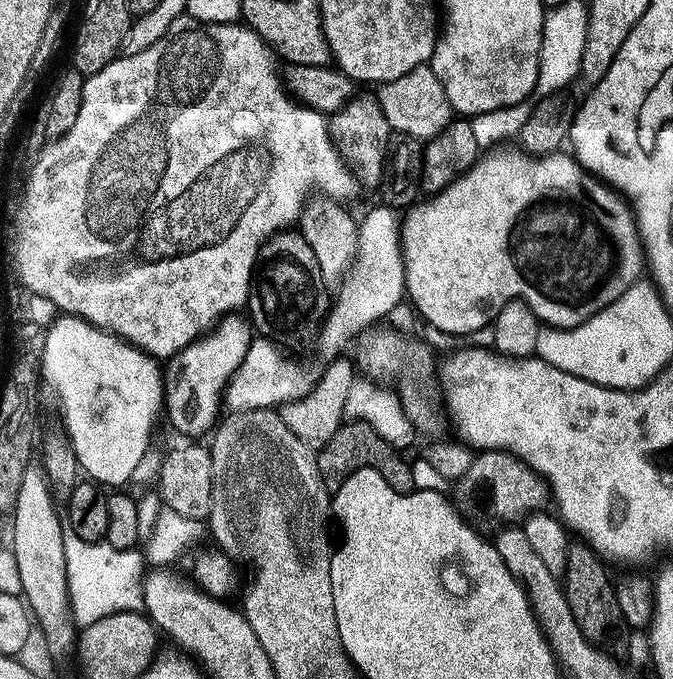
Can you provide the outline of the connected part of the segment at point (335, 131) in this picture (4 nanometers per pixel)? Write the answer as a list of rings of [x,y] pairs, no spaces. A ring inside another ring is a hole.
[[[375,95],[353,96],[350,102],[346,102],[346,106],[331,113],[330,127],[332,140],[336,143],[341,158],[348,164],[348,169],[356,175],[356,179],[365,189],[379,189],[384,183],[390,155],[390,141],[394,136],[392,127],[386,122],[386,114],[382,114],[379,99]]]

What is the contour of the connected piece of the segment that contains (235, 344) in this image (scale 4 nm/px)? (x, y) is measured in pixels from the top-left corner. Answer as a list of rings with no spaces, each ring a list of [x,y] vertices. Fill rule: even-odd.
[[[240,314],[225,316],[211,332],[170,357],[163,369],[163,411],[166,413],[166,420],[168,416],[169,422],[182,435],[188,436],[184,438],[207,437],[217,423],[216,415],[222,411],[222,397],[225,395],[228,381],[246,358],[248,347],[254,339],[251,323],[242,317]]]

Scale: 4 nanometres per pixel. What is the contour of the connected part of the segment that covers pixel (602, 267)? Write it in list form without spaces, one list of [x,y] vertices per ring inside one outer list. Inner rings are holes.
[[[500,146],[487,154],[481,155],[475,166],[464,172],[453,184],[441,192],[429,195],[407,209],[400,229],[400,248],[404,252],[404,284],[406,296],[412,307],[421,317],[424,316],[440,332],[453,332],[456,336],[464,336],[467,332],[476,332],[479,328],[488,328],[490,321],[504,304],[511,300],[524,300],[541,325],[550,328],[573,328],[586,322],[594,314],[598,314],[610,302],[622,298],[630,286],[641,279],[646,272],[644,241],[640,238],[640,229],[636,223],[633,205],[611,184],[606,184],[591,172],[584,171],[576,157],[563,151],[552,152],[549,156],[531,156],[519,146]],[[533,224],[532,248],[536,253],[528,257],[528,248],[520,244],[516,248],[516,236],[524,240],[528,236],[528,227]]]

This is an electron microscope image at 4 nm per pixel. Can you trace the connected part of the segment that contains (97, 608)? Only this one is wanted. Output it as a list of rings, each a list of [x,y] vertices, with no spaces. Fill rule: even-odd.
[[[75,538],[64,541],[66,574],[68,575],[68,603],[72,606],[72,619],[83,626],[106,618],[115,612],[139,612],[144,607],[142,579],[146,573],[146,560],[139,551],[112,549],[107,542],[87,544]]]

